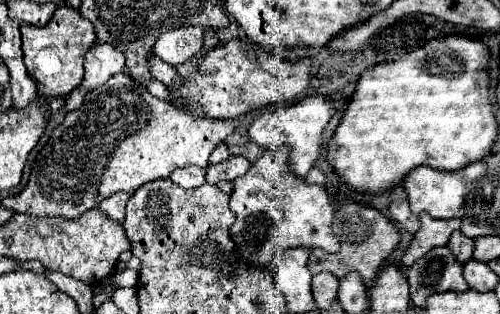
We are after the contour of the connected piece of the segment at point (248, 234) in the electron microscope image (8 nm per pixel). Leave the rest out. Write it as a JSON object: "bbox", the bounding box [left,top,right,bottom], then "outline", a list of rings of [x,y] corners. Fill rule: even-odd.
{"bbox":[230,145,340,267],"outline":[[[286,145],[274,151],[262,151],[248,173],[234,179],[234,191],[230,195],[230,209],[236,213],[232,239],[242,261],[250,265],[270,267],[272,259],[290,247],[320,247],[328,253],[336,253],[340,247],[332,233],[334,207],[326,189],[298,179],[288,167],[288,155],[290,147]]]}

